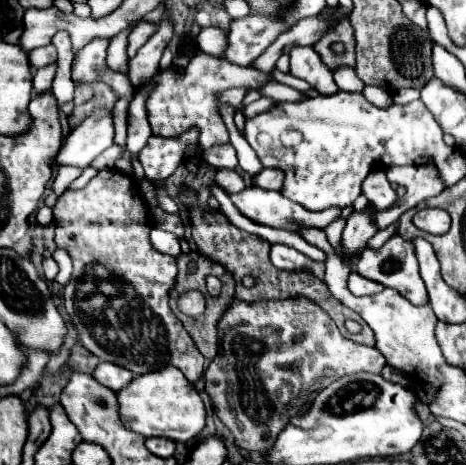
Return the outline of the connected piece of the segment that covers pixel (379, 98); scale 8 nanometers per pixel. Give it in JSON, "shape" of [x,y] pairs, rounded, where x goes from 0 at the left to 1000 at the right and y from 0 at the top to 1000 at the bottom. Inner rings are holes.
{"shape":[[[783,185],[775,194],[775,202],[805,228],[839,228],[843,215],[839,215],[839,202],[835,198],[822,198],[822,189],[809,189],[809,185]]]}

